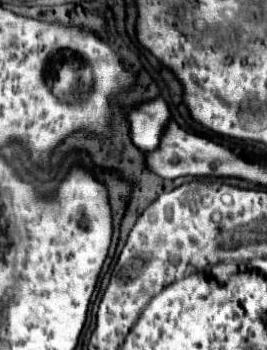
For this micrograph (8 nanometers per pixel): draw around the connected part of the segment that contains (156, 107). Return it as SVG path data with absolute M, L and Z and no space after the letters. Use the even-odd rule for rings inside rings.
M162 97L150 99L138 107L126 111L126 121L130 127L130 139L140 151L152 151L158 147L164 125L170 121L168 105Z

